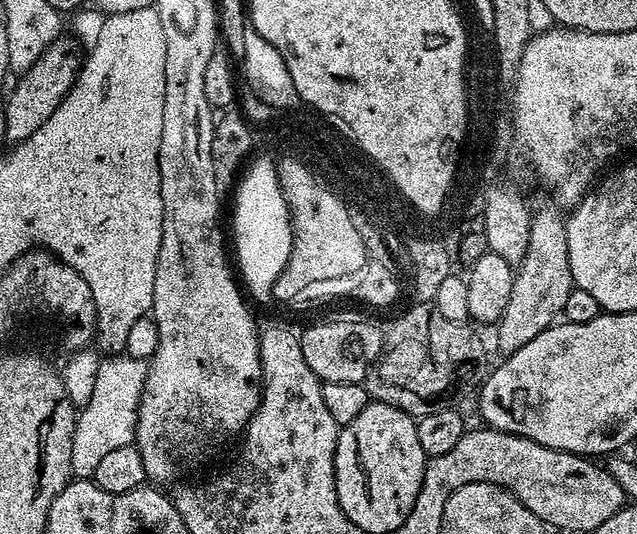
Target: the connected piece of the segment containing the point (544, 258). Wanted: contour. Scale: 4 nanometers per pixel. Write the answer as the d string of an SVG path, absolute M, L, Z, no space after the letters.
M540 207L532 211L530 245L526 245L526 257L518 265L512 280L510 302L494 327L496 339L504 353L522 349L526 341L534 341L538 333L553 326L563 312L566 297L570 297L574 286L568 256L568 225L565 216L560 216L561 212L552 207Z

